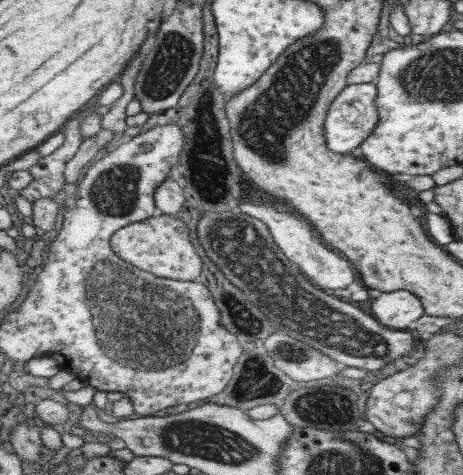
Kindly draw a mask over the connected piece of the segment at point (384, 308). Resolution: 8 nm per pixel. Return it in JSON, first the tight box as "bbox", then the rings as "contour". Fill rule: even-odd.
{"bbox":[372,290,425,331],"contour":[[[395,290],[374,299],[372,314],[384,326],[402,331],[412,328],[425,310],[417,296],[408,290]]]}

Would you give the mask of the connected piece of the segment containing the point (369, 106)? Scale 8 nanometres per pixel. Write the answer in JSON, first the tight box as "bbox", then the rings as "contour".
{"bbox":[327,83,380,155],"contour":[[[374,83],[348,84],[344,88],[339,97],[331,104],[327,114],[327,146],[330,151],[346,155],[346,152],[350,152],[350,150],[354,152],[354,148],[358,148],[358,144],[367,141],[377,120],[380,120],[380,115],[376,111],[376,96],[378,96],[378,89]]]}

